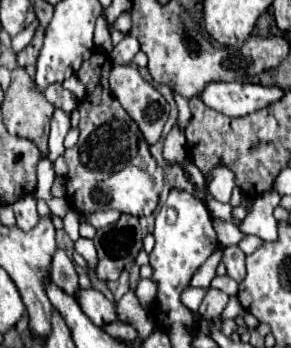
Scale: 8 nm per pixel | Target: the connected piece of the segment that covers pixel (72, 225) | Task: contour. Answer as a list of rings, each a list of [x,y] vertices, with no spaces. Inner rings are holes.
[[[70,209],[62,221],[64,221],[64,231],[70,235],[70,239],[76,241],[76,237],[80,237],[78,235],[78,215],[76,215],[76,211]]]

